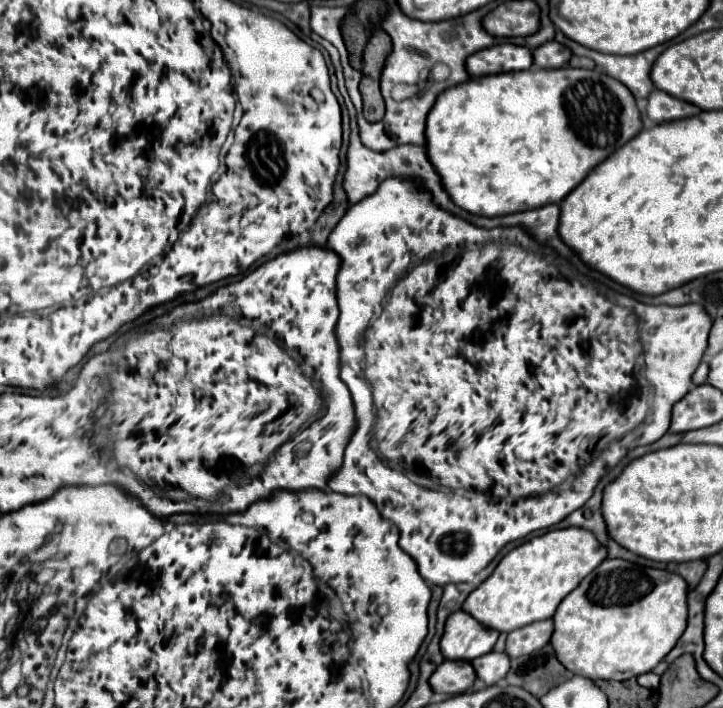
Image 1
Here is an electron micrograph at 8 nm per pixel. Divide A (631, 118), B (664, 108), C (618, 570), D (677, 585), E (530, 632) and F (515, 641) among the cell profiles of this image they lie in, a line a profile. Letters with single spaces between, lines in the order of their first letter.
A
B
C D
E F

